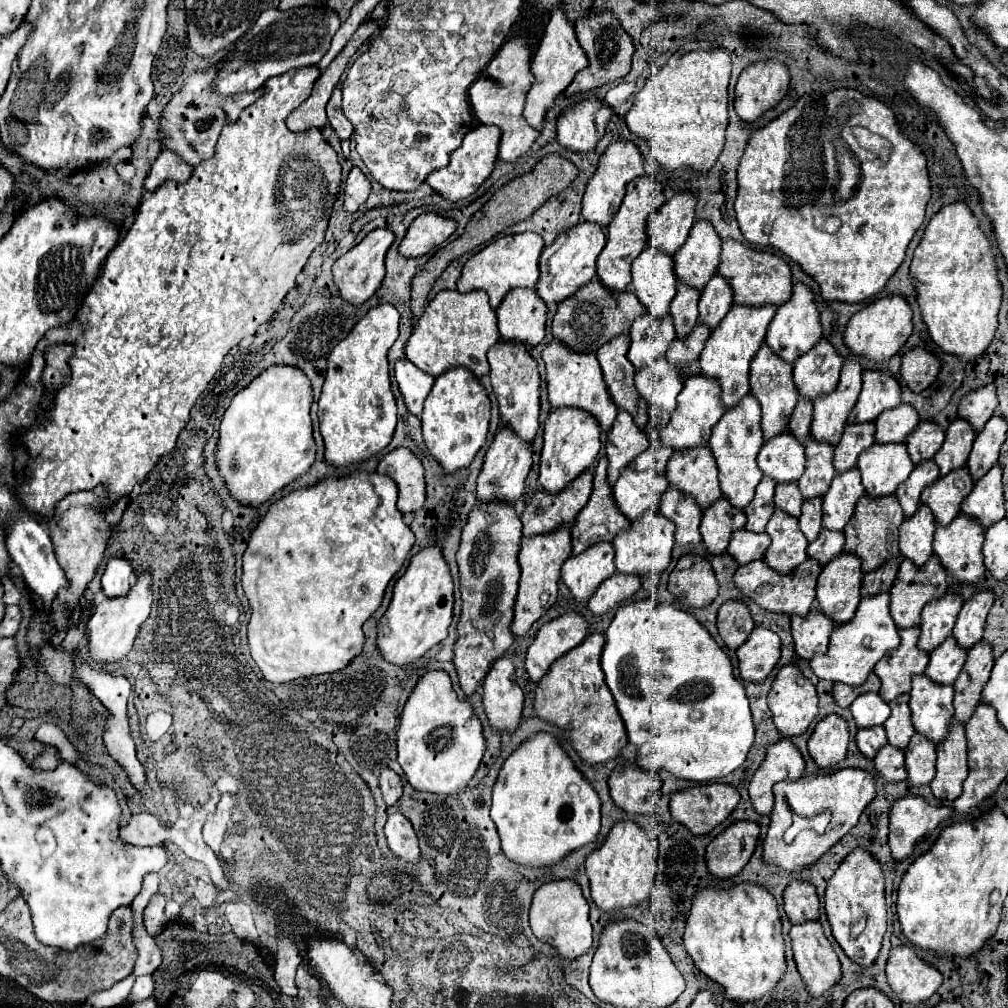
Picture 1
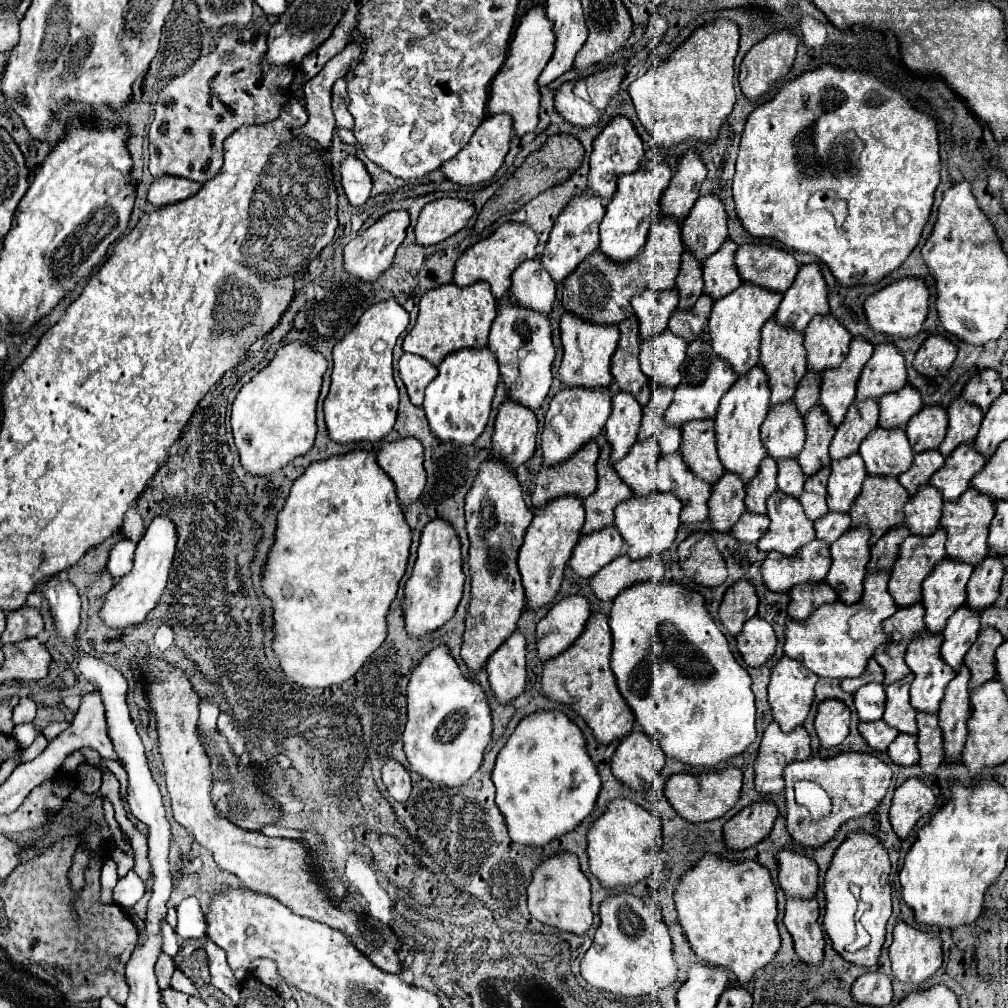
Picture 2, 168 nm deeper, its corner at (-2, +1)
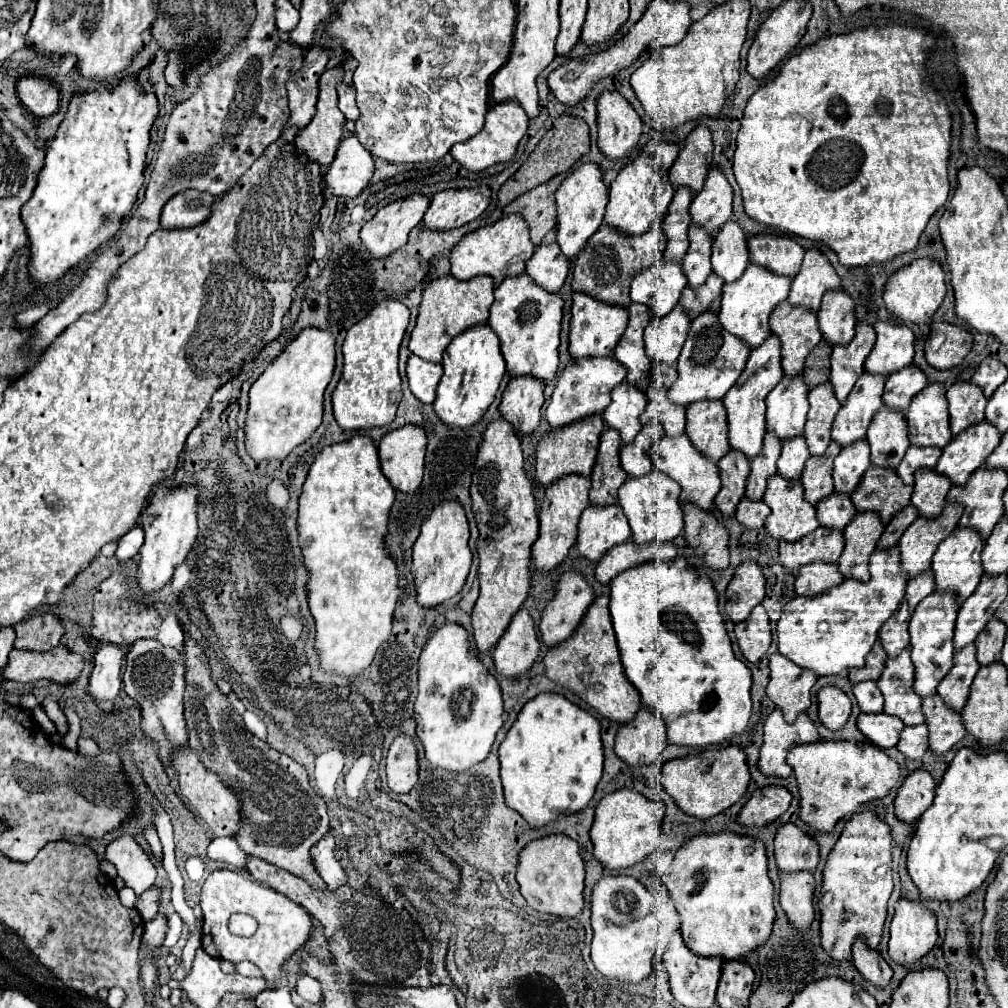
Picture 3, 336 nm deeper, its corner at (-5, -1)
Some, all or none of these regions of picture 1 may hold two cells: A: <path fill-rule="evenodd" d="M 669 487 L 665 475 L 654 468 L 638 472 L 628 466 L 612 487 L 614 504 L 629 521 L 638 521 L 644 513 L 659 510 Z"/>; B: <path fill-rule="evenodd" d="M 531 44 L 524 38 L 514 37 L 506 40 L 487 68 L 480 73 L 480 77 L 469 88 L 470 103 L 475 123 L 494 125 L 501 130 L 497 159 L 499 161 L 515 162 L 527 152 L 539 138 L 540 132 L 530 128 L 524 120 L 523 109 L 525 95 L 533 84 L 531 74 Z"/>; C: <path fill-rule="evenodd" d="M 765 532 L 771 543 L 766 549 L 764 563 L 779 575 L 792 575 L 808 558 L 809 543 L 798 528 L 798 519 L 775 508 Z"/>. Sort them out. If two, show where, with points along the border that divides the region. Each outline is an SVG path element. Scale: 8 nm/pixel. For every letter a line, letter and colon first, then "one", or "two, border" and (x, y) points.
A: one
B: one
C: one

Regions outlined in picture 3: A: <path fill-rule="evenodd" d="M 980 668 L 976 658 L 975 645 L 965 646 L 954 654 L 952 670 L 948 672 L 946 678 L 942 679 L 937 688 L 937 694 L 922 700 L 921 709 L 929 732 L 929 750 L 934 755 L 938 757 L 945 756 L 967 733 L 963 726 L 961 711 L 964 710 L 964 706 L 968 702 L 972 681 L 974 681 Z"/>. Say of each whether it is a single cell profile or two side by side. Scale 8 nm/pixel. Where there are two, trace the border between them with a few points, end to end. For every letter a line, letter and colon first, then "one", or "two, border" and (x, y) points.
A: two, border (937, 692), (937, 695), (948, 706), (960, 713)

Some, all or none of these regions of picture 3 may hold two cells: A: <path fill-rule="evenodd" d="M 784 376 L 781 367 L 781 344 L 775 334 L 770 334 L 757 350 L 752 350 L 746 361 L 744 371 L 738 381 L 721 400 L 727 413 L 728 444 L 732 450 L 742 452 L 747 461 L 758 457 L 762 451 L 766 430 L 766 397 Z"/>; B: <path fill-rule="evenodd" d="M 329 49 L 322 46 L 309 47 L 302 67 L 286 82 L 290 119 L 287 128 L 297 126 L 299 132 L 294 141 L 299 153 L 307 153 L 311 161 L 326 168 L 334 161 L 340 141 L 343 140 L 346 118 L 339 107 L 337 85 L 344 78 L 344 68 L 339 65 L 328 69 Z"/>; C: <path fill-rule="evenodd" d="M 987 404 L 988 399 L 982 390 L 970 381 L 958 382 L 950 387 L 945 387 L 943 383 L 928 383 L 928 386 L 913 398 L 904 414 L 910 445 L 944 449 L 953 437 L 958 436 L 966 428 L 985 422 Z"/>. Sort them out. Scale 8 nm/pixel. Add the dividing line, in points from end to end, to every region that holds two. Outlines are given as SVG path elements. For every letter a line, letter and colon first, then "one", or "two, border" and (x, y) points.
A: one
B: two, border (327, 69), (319, 76), (317, 81), (318, 93), (314, 113), (309, 122), (300, 129)
C: two, border (947, 387), (945, 398), (948, 405), (948, 424), (953, 436)

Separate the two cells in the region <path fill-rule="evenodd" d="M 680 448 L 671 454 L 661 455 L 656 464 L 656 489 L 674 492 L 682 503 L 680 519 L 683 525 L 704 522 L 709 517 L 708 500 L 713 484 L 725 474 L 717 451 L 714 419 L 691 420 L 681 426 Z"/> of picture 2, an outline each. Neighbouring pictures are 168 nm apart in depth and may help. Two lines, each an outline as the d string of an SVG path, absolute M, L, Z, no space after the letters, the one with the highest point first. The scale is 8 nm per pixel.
M714 419L691 420L681 426L679 451L695 476L715 484L725 474L717 451Z
M681 451L661 455L656 464L656 489L674 492L682 503L683 525L704 522L709 517L708 500L713 486L695 476L683 460Z

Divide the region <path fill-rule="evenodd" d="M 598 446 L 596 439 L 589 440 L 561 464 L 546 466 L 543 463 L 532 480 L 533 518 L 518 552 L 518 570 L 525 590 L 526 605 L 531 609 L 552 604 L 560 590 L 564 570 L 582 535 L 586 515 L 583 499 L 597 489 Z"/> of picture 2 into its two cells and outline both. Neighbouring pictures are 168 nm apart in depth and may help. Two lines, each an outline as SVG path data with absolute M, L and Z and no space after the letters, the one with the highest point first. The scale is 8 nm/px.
M596 439L589 440L587 444L583 444L582 448L579 448L573 456L569 459L561 462L561 464L555 464L552 466L546 466L543 463L540 467L539 473L533 478L532 495L532 509L541 508L541 506L547 504L547 502L559 498L559 496L579 496L584 499L587 496L591 496L592 492L597 489L597 471L596 462L600 453L598 447L598 441Z
M573 495L559 496L532 511L532 522L518 552L518 570L525 590L526 605L536 609L554 602L573 548L582 535L586 514L583 499Z

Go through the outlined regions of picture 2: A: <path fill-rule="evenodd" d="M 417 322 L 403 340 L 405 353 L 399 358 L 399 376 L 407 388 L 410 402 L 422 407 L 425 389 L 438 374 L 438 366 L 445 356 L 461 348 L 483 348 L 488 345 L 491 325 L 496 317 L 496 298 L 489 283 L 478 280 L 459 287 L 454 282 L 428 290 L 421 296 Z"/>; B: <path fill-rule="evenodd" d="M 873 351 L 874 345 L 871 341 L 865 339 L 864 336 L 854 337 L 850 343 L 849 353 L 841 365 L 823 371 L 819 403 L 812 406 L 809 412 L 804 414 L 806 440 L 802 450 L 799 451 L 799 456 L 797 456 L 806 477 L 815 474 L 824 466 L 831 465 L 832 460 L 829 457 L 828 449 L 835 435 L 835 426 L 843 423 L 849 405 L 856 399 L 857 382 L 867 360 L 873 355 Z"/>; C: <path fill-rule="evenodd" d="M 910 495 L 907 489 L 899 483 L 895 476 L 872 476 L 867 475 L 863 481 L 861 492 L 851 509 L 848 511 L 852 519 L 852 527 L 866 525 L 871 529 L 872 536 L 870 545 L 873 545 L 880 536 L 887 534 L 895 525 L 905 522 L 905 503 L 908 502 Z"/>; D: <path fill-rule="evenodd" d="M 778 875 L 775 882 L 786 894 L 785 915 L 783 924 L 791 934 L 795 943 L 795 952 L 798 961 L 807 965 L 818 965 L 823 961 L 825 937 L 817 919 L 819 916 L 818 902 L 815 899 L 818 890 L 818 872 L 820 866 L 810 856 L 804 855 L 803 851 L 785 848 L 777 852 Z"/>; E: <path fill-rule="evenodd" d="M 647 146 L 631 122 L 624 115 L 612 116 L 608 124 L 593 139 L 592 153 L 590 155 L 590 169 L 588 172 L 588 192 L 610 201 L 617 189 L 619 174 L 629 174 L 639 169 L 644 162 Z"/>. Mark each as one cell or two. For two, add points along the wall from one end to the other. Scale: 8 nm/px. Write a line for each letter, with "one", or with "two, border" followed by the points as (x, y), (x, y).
A: two, border (405, 353), (416, 353), (437, 367)
B: two, border (819, 402), (829, 421), (834, 426)
C: one
D: two, border (786, 896), (800, 896), (813, 897)
E: one

